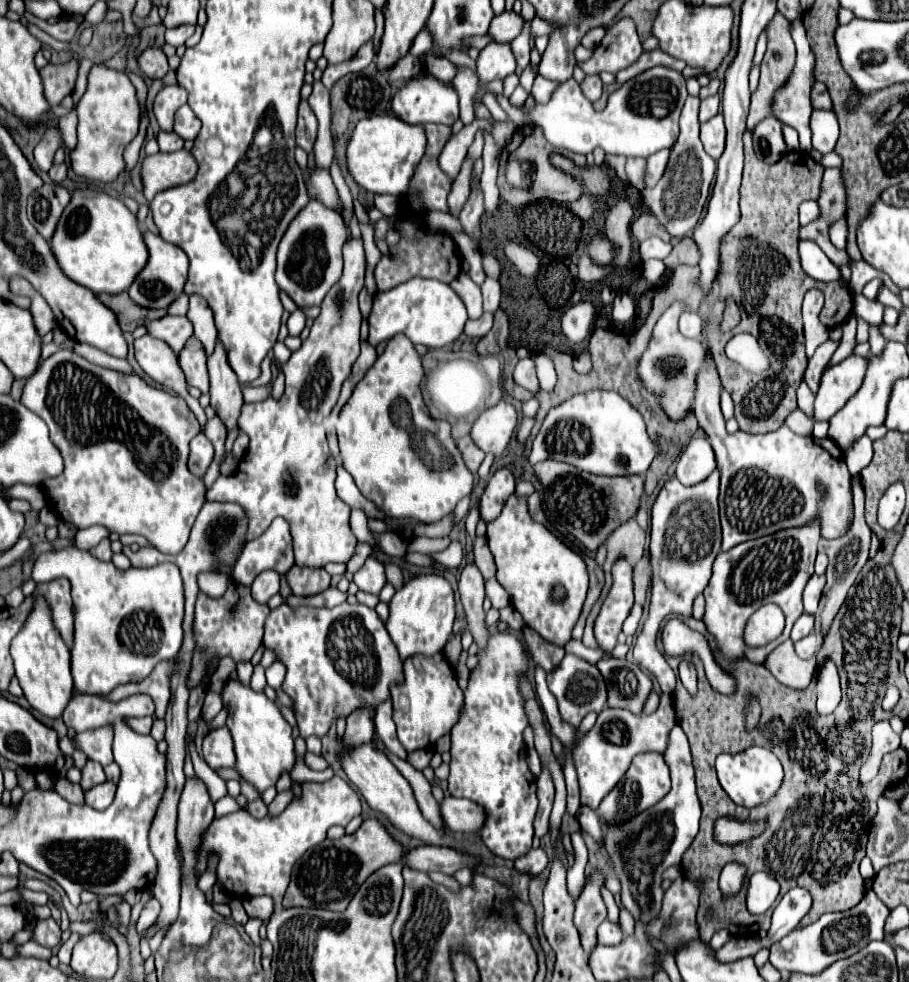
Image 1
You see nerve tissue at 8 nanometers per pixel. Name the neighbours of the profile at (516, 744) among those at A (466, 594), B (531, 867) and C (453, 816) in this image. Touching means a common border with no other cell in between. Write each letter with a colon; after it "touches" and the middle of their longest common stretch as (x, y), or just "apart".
A: touches (486, 641)
B: touches (524, 854)
C: touches (474, 803)

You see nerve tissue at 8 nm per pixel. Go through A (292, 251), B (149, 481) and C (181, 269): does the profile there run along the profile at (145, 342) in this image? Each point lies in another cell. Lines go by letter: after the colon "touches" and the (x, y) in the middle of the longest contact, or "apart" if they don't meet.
A: apart
B: touches (187, 405)
C: apart

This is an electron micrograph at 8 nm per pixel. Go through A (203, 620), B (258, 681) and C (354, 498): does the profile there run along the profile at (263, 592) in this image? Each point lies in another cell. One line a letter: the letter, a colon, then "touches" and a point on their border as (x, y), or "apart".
A: touches (254, 598)
B: apart
C: apart

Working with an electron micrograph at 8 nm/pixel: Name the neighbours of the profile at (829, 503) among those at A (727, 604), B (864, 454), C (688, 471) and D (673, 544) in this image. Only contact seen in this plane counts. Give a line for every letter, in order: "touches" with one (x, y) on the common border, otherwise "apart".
A: touches (776, 532)
B: touches (846, 465)
C: touches (712, 451)
D: touches (721, 534)

